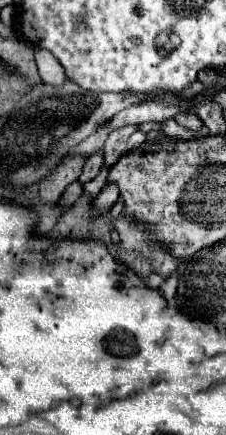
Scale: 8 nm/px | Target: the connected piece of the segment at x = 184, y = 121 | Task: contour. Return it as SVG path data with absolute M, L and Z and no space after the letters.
M179 113L179 115L175 115L173 117L181 127L185 127L185 129L189 129L189 131L199 131L201 127L203 127L203 123L201 123L201 119L195 115L195 113Z

